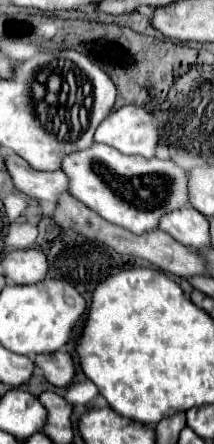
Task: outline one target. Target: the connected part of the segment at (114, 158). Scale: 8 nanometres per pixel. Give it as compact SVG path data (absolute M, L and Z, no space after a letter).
M94 144L88 150L68 154L64 172L72 178L70 194L84 202L104 220L122 226L134 234L146 234L158 228L164 214L190 206L188 170L172 160L136 158L120 154L106 144Z

